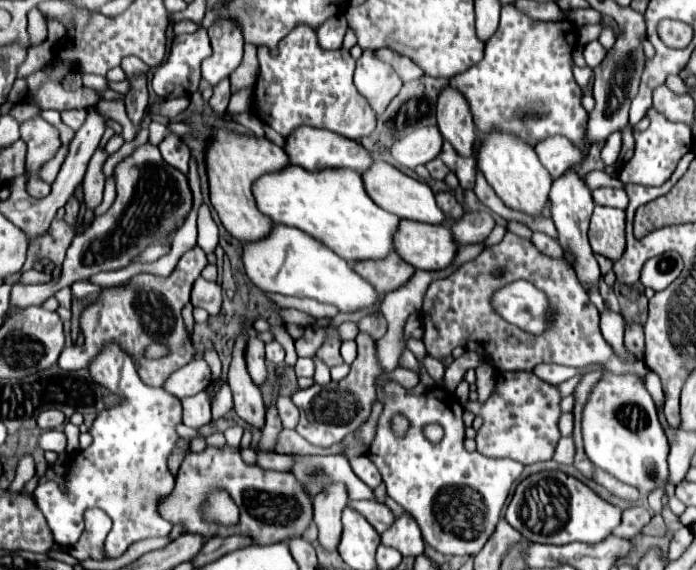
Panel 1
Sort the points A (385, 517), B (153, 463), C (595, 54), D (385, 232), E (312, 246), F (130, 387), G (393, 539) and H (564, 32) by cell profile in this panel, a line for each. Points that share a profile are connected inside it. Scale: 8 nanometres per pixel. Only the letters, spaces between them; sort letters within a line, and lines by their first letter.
A
B F
C
D
E
G
H

